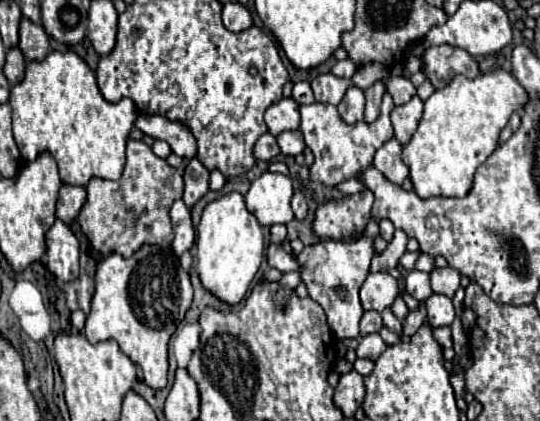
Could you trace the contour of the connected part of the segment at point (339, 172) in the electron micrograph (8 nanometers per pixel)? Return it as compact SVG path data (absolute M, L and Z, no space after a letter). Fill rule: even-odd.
M384 93L382 97L382 113L380 117L368 125L364 121L356 125L346 125L334 105L324 105L324 103L310 103L310 105L300 105L300 131L304 135L306 145L314 153L314 163L310 167L310 179L324 183L328 187L334 187L346 179L358 177L368 165L372 165L372 157L378 147L382 147L392 135L392 123L390 123L390 111L394 109L390 93Z

